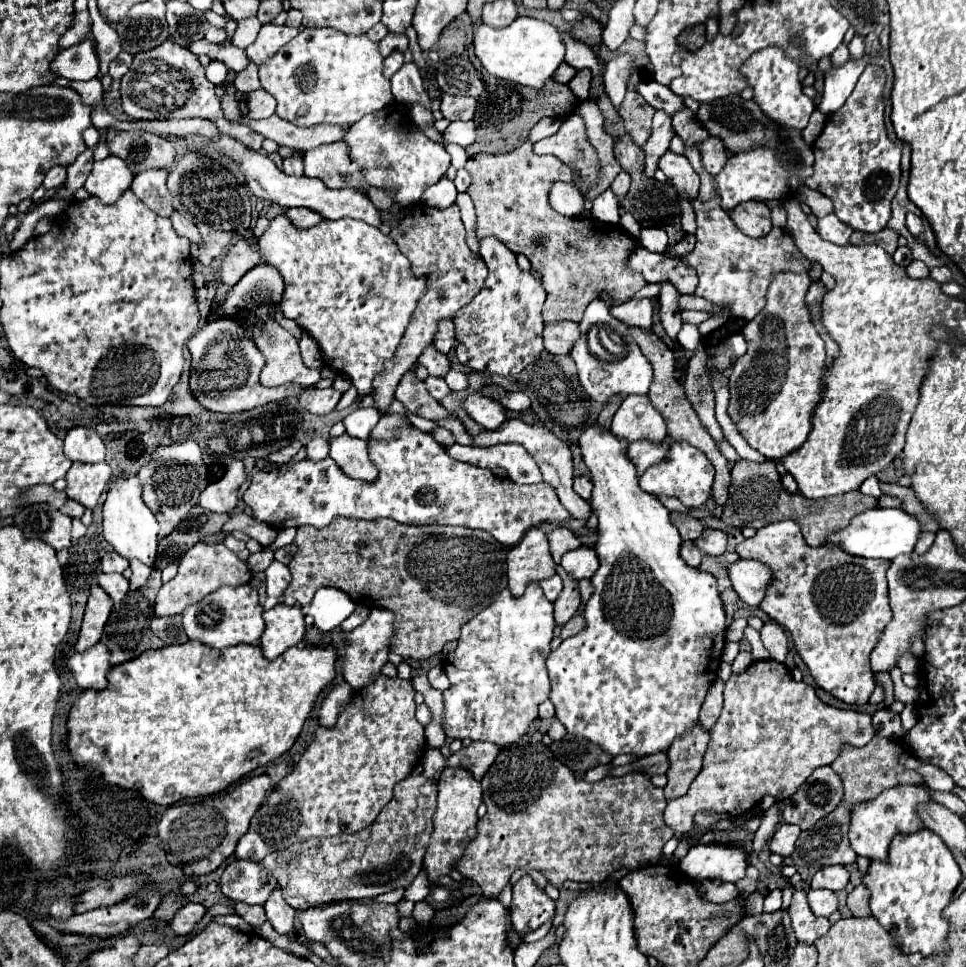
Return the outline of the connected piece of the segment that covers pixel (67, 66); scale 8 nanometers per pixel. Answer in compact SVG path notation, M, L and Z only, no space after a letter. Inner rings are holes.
M82 40L58 52L52 70L68 80L92 80L98 76L98 58L92 40Z

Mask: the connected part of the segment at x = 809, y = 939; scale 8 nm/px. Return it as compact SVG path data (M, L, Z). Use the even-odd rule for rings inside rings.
M794 890L788 914L792 918L792 928L796 932L798 942L814 944L814 940L822 938L830 930L828 918L818 918L812 914L804 890Z

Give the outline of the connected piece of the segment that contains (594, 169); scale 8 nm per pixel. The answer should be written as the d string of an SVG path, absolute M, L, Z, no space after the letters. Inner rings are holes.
M578 114L562 120L560 130L554 136L548 136L534 144L536 154L552 154L570 168L574 168L574 186L580 188L582 196L590 192L590 184L598 184L600 164L594 146L586 136L584 122Z

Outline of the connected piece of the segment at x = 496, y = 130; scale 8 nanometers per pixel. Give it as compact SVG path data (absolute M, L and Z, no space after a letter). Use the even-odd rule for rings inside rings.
M480 70L480 72L484 80L484 92L482 96L478 96L478 108L474 116L474 122L478 126L478 138L472 146L466 148L468 156L480 154L480 152L506 154L526 142L530 128L540 118L544 116L566 118L578 106L578 98L570 92L566 84L558 84L550 80L544 88L534 90L534 88L520 86L520 84L510 84L506 80L498 80L496 76L490 76L486 70Z

